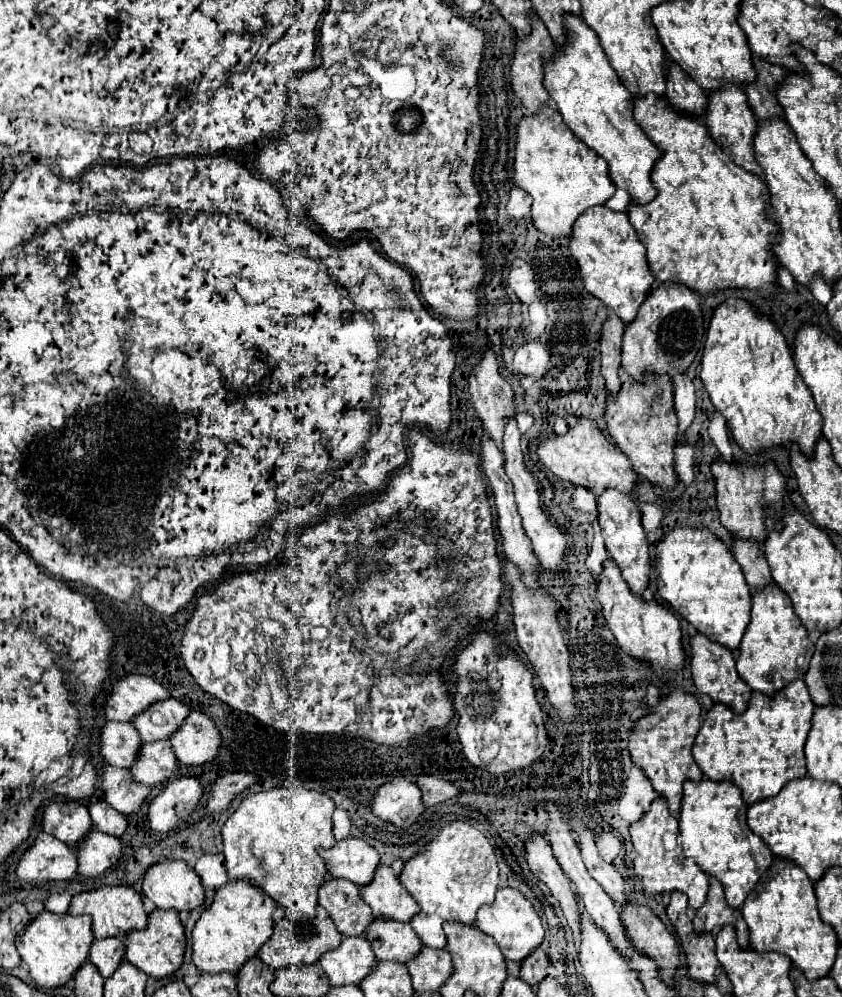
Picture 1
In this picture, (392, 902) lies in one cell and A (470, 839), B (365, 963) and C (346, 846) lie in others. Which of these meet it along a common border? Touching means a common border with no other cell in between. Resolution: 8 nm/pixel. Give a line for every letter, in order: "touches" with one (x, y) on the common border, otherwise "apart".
A: touches (411, 896)
B: apart
C: touches (373, 876)

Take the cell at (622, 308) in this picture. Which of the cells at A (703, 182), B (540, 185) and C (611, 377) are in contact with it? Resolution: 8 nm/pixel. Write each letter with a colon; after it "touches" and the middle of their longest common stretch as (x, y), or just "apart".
A: touches (643, 245)
B: touches (581, 214)
C: touches (618, 317)

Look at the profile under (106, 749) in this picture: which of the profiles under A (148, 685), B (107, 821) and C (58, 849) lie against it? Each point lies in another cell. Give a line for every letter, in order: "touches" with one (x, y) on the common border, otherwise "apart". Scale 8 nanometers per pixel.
A: touches (118, 720)
B: apart
C: apart

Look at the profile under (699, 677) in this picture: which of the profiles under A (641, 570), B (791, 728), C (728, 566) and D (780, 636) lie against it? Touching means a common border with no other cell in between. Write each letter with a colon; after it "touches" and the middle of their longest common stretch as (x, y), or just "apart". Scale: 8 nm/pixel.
A: apart
B: touches (733, 709)
C: touches (715, 641)
D: touches (738, 674)

